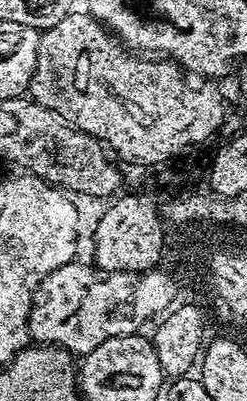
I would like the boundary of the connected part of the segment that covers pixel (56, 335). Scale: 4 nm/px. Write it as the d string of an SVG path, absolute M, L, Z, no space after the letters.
M89 263L82 268L67 268L64 265L42 279L34 304L30 307L30 339L35 345L65 348L81 358L96 350L100 342L108 342L108 338L132 336L139 331L138 320L98 320L98 316L86 308L86 296L82 296L82 288L90 284L90 276L94 276L97 269Z

